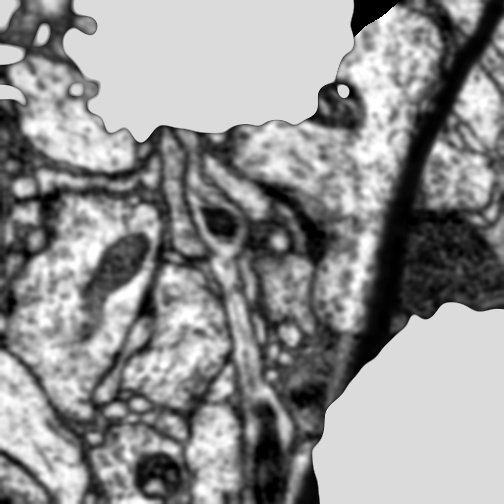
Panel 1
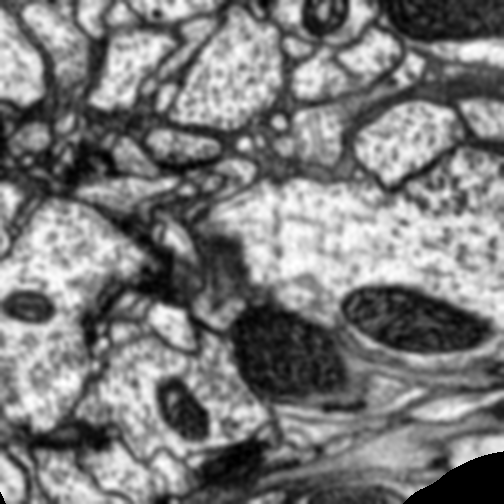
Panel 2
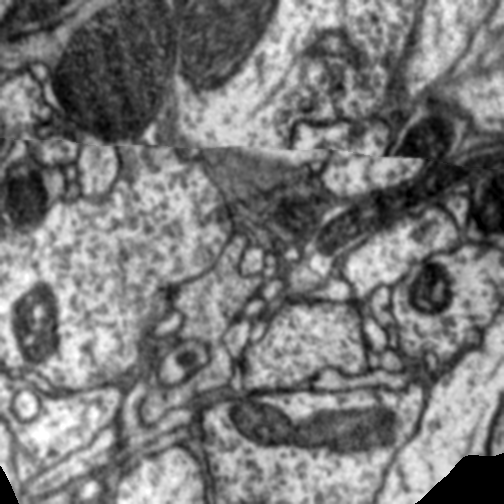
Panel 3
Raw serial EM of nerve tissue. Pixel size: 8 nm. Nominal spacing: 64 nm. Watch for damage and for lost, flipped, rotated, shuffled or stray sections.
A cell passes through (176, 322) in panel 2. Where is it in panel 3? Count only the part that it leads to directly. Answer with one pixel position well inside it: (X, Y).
(98, 161)

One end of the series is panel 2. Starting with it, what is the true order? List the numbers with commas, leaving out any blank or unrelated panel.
2, 1, 3

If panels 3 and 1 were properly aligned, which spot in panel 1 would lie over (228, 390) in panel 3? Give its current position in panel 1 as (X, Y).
(169, 243)

